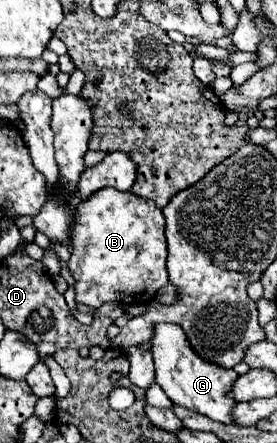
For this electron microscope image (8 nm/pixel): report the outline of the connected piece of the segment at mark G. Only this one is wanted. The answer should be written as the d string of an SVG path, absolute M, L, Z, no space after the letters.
M158 323L154 329L152 337L152 357L154 357L154 367L156 367L156 383L162 387L162 391L170 397L172 403L182 405L190 411L202 413L214 421L234 425L234 401L230 401L230 385L238 379L238 373L232 369L224 369L218 365L212 365L198 357L184 331L178 325L170 323Z

